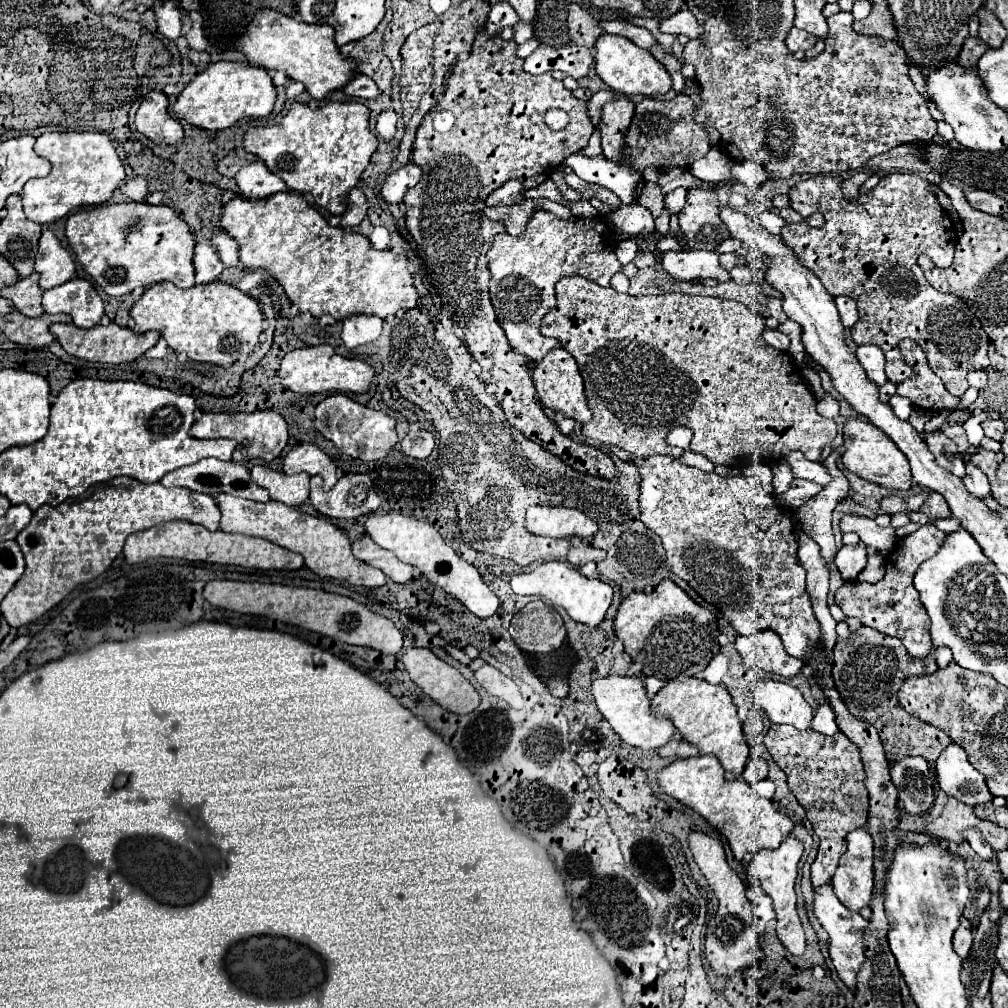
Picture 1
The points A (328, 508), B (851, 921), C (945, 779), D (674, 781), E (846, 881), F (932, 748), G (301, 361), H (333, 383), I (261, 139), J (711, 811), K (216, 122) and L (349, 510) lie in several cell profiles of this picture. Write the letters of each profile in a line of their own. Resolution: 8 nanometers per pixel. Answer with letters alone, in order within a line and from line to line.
A L
B
C
D J
E
F
G H
I
K

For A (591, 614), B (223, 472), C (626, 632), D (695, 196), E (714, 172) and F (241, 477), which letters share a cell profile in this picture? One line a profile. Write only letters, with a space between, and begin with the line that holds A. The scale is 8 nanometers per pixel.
A
B F
C
D
E

